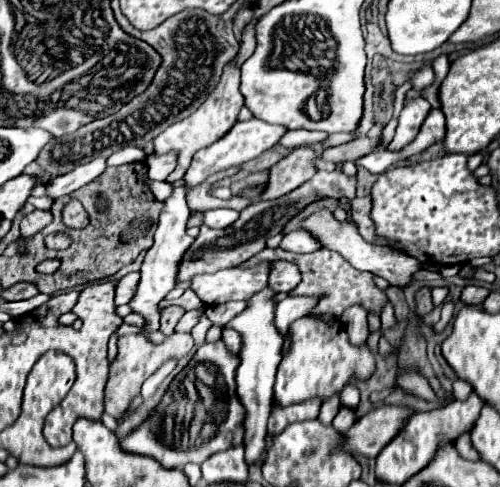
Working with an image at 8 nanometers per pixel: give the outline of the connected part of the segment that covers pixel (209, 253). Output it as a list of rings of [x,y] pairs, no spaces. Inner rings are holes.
[[[317,170],[311,180],[307,180],[305,184],[301,184],[299,188],[289,192],[287,196],[281,196],[279,200],[259,200],[259,202],[249,204],[247,208],[241,210],[239,220],[235,224],[227,226],[225,230],[211,230],[207,226],[201,226],[199,236],[195,238],[195,242],[183,256],[183,264],[179,264],[177,282],[187,282],[199,274],[213,274],[223,268],[239,266],[241,262],[249,260],[253,254],[261,252],[265,248],[267,238],[279,234],[291,216],[295,216],[301,208],[305,208],[307,204],[311,204],[313,200],[323,198],[323,196],[333,196],[337,200],[343,196],[353,198],[355,196],[355,178],[347,178],[345,174],[339,174],[339,172]]]

